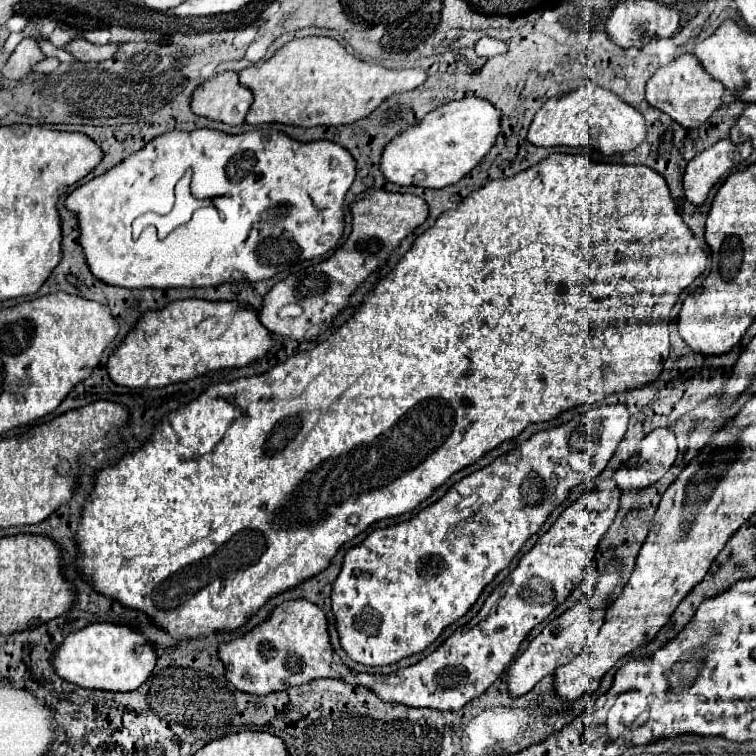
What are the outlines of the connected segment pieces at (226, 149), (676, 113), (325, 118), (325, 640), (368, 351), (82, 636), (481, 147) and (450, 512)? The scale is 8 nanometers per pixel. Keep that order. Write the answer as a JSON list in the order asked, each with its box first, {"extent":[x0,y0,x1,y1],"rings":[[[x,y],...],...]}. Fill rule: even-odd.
[{"extent":[65,128,357,288],"rings":[[[201,128],[201,130],[193,130],[193,132],[167,132],[167,134],[161,134],[161,136],[153,138],[153,140],[149,142],[149,146],[145,146],[143,150],[131,154],[131,156],[125,158],[121,164],[113,166],[107,174],[97,176],[97,178],[93,178],[93,180],[89,180],[87,184],[79,186],[77,190],[73,190],[73,192],[67,196],[67,200],[65,200],[65,208],[77,212],[77,216],[79,216],[81,246],[83,246],[83,252],[85,252],[89,270],[91,270],[99,280],[103,280],[103,282],[107,282],[107,284],[123,286],[123,288],[199,288],[219,286],[220,284],[227,284],[227,282],[235,282],[235,280],[237,280],[237,282],[257,282],[257,280],[271,278],[271,276],[275,276],[277,272],[283,272],[283,270],[287,270],[287,268],[291,268],[291,266],[295,266],[295,264],[301,264],[301,262],[305,262],[305,260],[319,258],[319,256],[323,256],[325,252],[333,250],[333,248],[341,242],[341,236],[343,236],[343,232],[345,232],[345,212],[343,212],[345,194],[349,192],[349,188],[351,188],[355,176],[357,176],[357,166],[355,166],[355,162],[353,162],[353,156],[351,156],[343,146],[337,146],[335,142],[329,142],[329,140],[317,140],[317,142],[305,142],[305,144],[301,144],[301,142],[295,142],[293,138],[289,138],[285,132],[279,132],[279,130],[271,130],[271,136],[269,136],[269,134],[263,134],[261,130],[251,130],[251,132],[243,132],[243,134],[231,136],[231,134],[225,134],[225,132],[219,132],[219,130]],[[189,168],[193,170],[193,180],[195,180],[197,194],[201,194],[201,196],[209,196],[209,194],[215,194],[215,196],[235,196],[235,194],[237,194],[237,196],[241,196],[245,210],[251,214],[251,222],[241,222],[241,220],[237,220],[237,224],[233,224],[233,226],[231,226],[231,224],[229,224],[229,226],[225,224],[225,228],[223,228],[223,226],[221,226],[221,228],[207,228],[207,232],[179,232],[179,230],[177,230],[177,232],[169,234],[165,240],[158,240],[158,237],[156,237],[156,228],[151,226],[144,229],[138,239],[133,240],[133,236],[131,236],[131,222],[133,222],[139,214],[143,214],[143,212],[147,212],[147,210],[153,210],[153,208],[159,210],[159,194],[173,194],[175,184],[183,178],[183,174],[185,174]],[[283,200],[287,200],[287,202],[293,204],[293,212],[291,212],[281,224],[277,224],[277,226],[261,224],[261,222],[259,222],[261,212],[263,212],[265,208],[277,204],[277,202],[283,202]],[[241,226],[245,226],[245,238],[243,238],[243,240],[247,240],[247,268],[245,268],[247,274],[241,274],[241,272],[239,272],[241,268],[237,268],[237,242],[241,242]]]},{"extent":[645,54,725,128],"rings":[[[683,54],[677,60],[673,60],[669,66],[659,68],[657,74],[649,78],[645,90],[647,90],[647,102],[651,106],[659,108],[661,112],[665,112],[685,128],[697,128],[703,122],[707,122],[711,114],[719,108],[721,96],[725,92],[721,82],[709,78],[709,74],[701,70],[701,64],[697,62],[697,58],[693,58],[693,54]]]},{"extent":[239,36,427,126],"rings":[[[325,36],[297,38],[281,46],[269,60],[239,72],[241,84],[253,90],[255,102],[247,114],[249,124],[283,122],[293,126],[341,126],[371,114],[387,96],[413,90],[427,80],[423,68],[391,70],[363,62],[349,54],[343,44]]]},{"extent":[217,598,341,696],"rings":[[[301,598],[275,606],[259,626],[231,642],[219,644],[217,656],[225,664],[225,678],[237,690],[257,696],[301,686],[315,678],[341,680],[341,658],[337,660],[329,644],[327,618],[319,606]]]},{"extent":[77,154,707,638],"rings":[[[551,154],[545,160],[541,160],[539,164],[531,166],[529,170],[523,170],[511,178],[499,178],[499,180],[491,180],[489,184],[485,184],[483,188],[475,190],[471,196],[467,196],[457,208],[447,210],[437,222],[435,226],[431,226],[429,230],[425,230],[411,246],[411,250],[399,260],[399,264],[393,268],[393,272],[381,280],[365,298],[363,306],[341,326],[341,330],[337,330],[333,334],[331,340],[317,344],[313,350],[307,352],[299,352],[291,358],[287,358],[285,362],[273,366],[269,372],[261,374],[261,376],[253,376],[253,378],[239,378],[233,382],[221,382],[221,384],[210,385],[207,390],[203,390],[195,400],[191,400],[187,406],[179,408],[177,412],[171,412],[169,416],[165,416],[161,420],[161,424],[157,426],[157,430],[153,432],[153,440],[147,442],[141,450],[135,450],[133,454],[127,454],[123,460],[119,460],[115,466],[107,466],[105,470],[99,472],[97,482],[95,482],[95,490],[91,494],[91,498],[87,500],[85,508],[83,508],[83,518],[77,530],[77,542],[79,542],[79,558],[77,558],[77,566],[79,570],[85,574],[85,578],[89,582],[93,582],[93,588],[117,602],[121,602],[127,608],[137,608],[145,614],[149,614],[153,618],[153,622],[165,630],[169,630],[175,638],[197,638],[197,636],[205,636],[205,634],[213,634],[219,630],[235,630],[239,628],[257,608],[261,608],[271,596],[285,592],[293,586],[299,586],[301,582],[305,582],[307,578],[319,574],[321,570],[325,570],[331,562],[331,558],[335,556],[335,552],[339,550],[339,546],[347,540],[351,540],[353,536],[357,536],[359,532],[363,532],[365,528],[369,528],[373,522],[383,520],[383,518],[395,518],[401,516],[405,512],[411,512],[419,502],[423,502],[437,486],[441,486],[451,474],[455,474],[457,470],[477,462],[485,452],[493,450],[497,444],[501,444],[503,440],[515,438],[525,426],[533,424],[533,422],[547,422],[551,418],[555,418],[559,412],[569,410],[573,406],[579,404],[593,404],[603,400],[607,394],[615,394],[615,392],[625,392],[629,388],[637,388],[643,384],[653,382],[661,370],[665,360],[669,358],[669,320],[677,318],[679,312],[678,300],[681,292],[690,292],[695,287],[695,280],[705,272],[707,268],[707,248],[705,242],[695,238],[693,232],[687,228],[687,224],[683,222],[683,218],[677,212],[677,206],[671,198],[669,186],[665,182],[665,178],[655,172],[649,166],[627,166],[627,164],[605,164],[605,162],[597,162],[591,156],[583,156],[583,154]]]},{"extent":[53,622,157,692],"rings":[[[95,622],[87,628],[71,634],[53,654],[55,672],[77,686],[111,690],[111,692],[129,692],[137,690],[153,672],[157,662],[157,652],[145,634],[129,624],[111,624]]]},{"extent":[381,98,501,188],"rings":[[[461,98],[439,106],[437,110],[429,112],[419,126],[413,126],[401,132],[383,152],[381,158],[381,172],[389,182],[397,182],[401,186],[425,186],[425,188],[445,188],[457,184],[465,174],[469,174],[493,148],[497,136],[501,134],[501,110],[497,110],[485,98]]]},{"extent":[331,406,629,666],"rings":[[[595,406],[595,408],[589,408],[583,416],[575,416],[573,420],[561,424],[561,426],[555,426],[555,428],[547,428],[547,430],[541,430],[541,432],[535,432],[529,440],[525,440],[519,448],[517,448],[517,460],[515,462],[507,462],[505,458],[497,458],[493,464],[461,478],[459,482],[455,482],[447,494],[437,500],[435,504],[423,508],[415,518],[411,518],[409,522],[399,522],[399,524],[393,524],[393,526],[387,526],[387,528],[381,528],[381,530],[373,530],[361,544],[353,546],[347,550],[345,558],[343,558],[343,566],[341,566],[341,572],[337,576],[337,580],[333,582],[333,590],[331,590],[331,610],[333,610],[333,616],[335,616],[335,626],[337,626],[337,632],[339,632],[339,642],[343,646],[343,650],[349,654],[349,658],[353,658],[355,662],[359,664],[365,664],[365,666],[383,666],[383,664],[393,664],[393,662],[399,662],[401,658],[407,658],[411,654],[417,654],[421,650],[425,650],[439,634],[445,626],[453,624],[455,620],[459,620],[473,604],[475,600],[479,598],[479,594],[483,592],[483,588],[503,570],[509,566],[509,562],[513,560],[513,556],[519,552],[519,548],[527,542],[527,538],[531,538],[545,522],[545,518],[567,498],[569,490],[577,484],[581,484],[583,480],[589,480],[589,478],[595,478],[609,462],[609,458],[613,456],[619,440],[623,438],[625,430],[627,430],[627,424],[629,424],[629,410],[627,406]]]}]

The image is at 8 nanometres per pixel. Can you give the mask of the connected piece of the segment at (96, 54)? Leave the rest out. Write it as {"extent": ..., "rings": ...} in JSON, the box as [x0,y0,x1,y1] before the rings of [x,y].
{"extent":[67,38,123,62],"rings":[[[77,38],[75,42],[71,42],[71,46],[67,48],[73,56],[77,56],[79,62],[101,62],[107,60],[111,56],[115,56],[115,52],[121,48],[123,44],[105,44],[105,46],[95,46],[83,38]]]}

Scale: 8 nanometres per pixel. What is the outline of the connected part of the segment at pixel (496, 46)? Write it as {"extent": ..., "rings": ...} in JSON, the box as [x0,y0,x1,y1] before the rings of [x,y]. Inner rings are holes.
{"extent":[475,36,507,58],"rings":[[[483,36],[483,38],[475,44],[475,52],[477,52],[477,56],[491,58],[491,56],[497,56],[497,54],[507,52],[507,44],[501,42],[501,40],[495,40],[495,38]]]}

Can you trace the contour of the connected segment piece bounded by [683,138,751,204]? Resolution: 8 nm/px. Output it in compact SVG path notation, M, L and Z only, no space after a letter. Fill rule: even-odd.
M723 138L699 152L685 168L683 190L685 198L693 204L703 204L715 182L731 170L739 160L751 154L751 144L733 144L729 138Z

